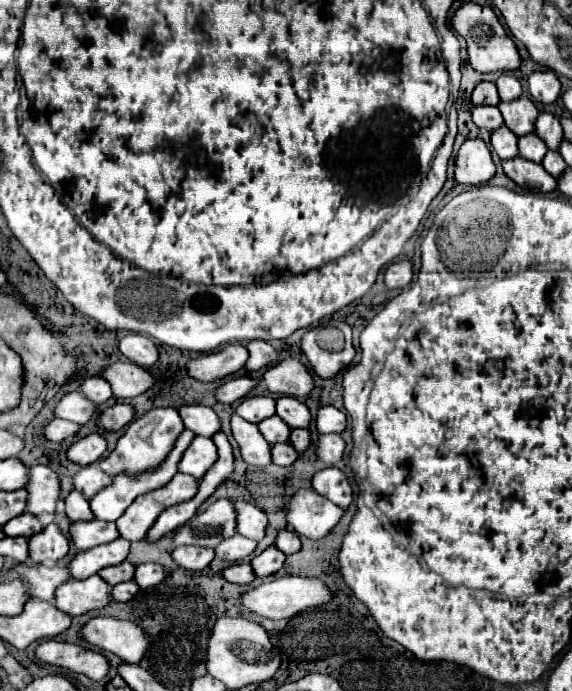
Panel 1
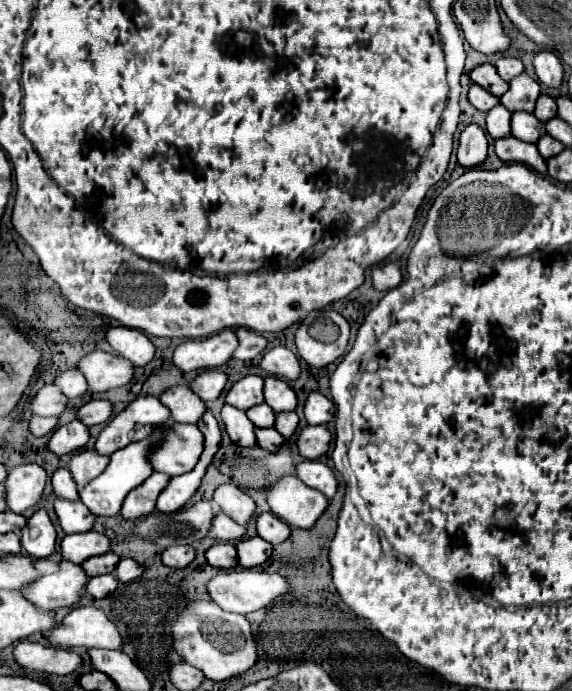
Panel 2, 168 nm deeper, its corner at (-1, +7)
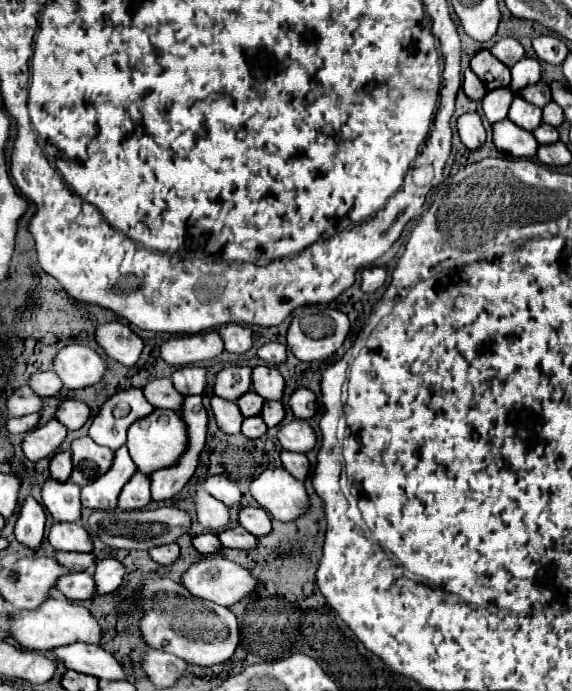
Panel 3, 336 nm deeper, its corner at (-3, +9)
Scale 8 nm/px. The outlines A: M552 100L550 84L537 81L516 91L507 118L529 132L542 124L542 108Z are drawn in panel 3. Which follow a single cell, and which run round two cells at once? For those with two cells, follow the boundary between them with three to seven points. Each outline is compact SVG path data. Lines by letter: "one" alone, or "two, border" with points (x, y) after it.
A: two, border (516, 95), (537, 105), (541, 109)

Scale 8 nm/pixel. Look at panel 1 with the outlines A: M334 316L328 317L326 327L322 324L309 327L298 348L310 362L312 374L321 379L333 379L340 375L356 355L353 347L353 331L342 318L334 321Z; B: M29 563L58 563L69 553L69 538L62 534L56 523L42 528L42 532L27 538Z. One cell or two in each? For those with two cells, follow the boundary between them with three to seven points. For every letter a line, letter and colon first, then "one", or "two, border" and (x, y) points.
A: one
B: one

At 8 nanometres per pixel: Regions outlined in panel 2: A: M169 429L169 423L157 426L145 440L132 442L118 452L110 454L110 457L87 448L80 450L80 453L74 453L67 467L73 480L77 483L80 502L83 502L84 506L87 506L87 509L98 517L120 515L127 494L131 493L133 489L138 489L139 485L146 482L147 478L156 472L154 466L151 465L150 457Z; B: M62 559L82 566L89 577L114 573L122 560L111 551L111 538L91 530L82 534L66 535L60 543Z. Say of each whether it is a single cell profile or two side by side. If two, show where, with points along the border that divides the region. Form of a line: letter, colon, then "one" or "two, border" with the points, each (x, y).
A: two, border (110, 457), (104, 469), (79, 489)
B: two, border (109, 552), (106, 551), (89, 557), (82, 565)

